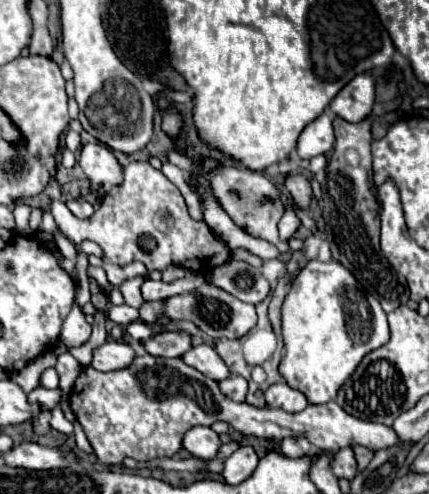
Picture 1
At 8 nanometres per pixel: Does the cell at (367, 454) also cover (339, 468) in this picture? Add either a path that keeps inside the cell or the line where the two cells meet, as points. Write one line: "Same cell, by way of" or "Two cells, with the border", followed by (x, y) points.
Two cells, with the border (351, 447), (357, 462), (358, 474)

